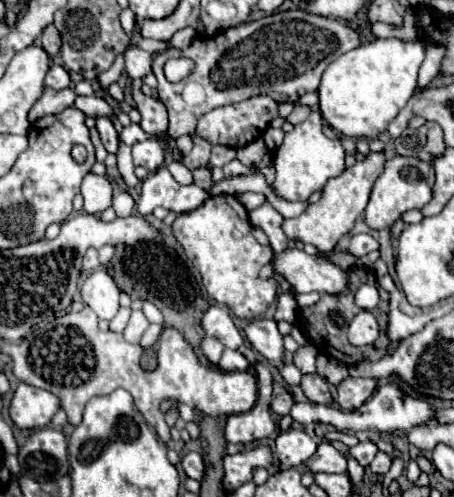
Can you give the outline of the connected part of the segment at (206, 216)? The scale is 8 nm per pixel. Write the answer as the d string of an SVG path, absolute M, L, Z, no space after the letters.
M210 195L200 207L182 213L172 223L172 233L184 247L186 257L200 271L202 283L212 299L228 305L238 317L254 319L264 315L278 295L276 279L262 279L260 269L270 263L274 251L260 245L252 235L246 207L232 195Z

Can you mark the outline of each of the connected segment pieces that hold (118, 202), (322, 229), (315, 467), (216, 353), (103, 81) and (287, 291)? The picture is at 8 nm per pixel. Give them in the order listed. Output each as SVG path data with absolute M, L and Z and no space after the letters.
M122 191L122 193L118 193L114 197L112 207L114 207L114 211L116 211L118 217L128 217L134 211L134 199L132 199L132 195L128 191Z
M370 151L362 161L344 169L338 177L328 179L318 203L308 205L300 217L284 219L282 229L284 229L286 237L294 239L294 241L300 239L302 243L312 243L318 247L318 251L330 253L336 247L338 239L342 235L346 235L354 227L354 221L364 213L364 209L368 205L370 189L372 189L374 181L382 175L384 163L386 163L386 151L380 151L380 153Z
M326 441L318 445L318 451L306 465L312 473L346 473L346 457Z
M204 337L202 343L200 343L200 349L202 349L202 353L208 357L208 361L210 361L212 365L216 365L218 359L220 359L220 355L222 355L222 351L224 351L224 345L222 345L218 339Z
M124 54L118 55L116 61L114 61L110 69L105 71L104 73L101 73L98 76L98 81L104 91L107 91L108 87L113 82L118 81L123 68L124 68Z
M288 281L280 283L280 295L278 295L278 309L276 309L276 321L284 319L288 323L294 323L298 317L298 303L296 293L292 291L292 285Z

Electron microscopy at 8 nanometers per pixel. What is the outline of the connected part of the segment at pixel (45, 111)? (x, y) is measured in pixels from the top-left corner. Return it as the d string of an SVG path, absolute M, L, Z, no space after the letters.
M44 89L42 97L34 103L32 111L28 113L28 121L36 121L40 119L40 115L50 115L50 113L60 113L68 107L74 105L76 101L76 91L74 89L64 89L64 91L52 91L52 89Z

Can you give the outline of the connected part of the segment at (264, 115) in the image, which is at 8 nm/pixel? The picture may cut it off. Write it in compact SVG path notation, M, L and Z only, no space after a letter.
M258 95L258 97L250 97L250 99L234 103L234 105L226 105L226 107L208 111L206 115L200 117L196 135L206 139L210 145L226 145L226 147L236 149L236 147L244 147L244 145L252 143L254 139L258 139L260 133L276 117L278 117L278 101L272 99L270 95Z

